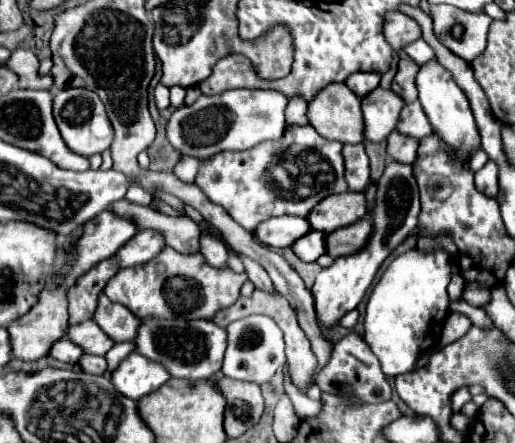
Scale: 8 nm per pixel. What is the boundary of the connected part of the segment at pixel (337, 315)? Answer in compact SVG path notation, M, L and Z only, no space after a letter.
M390 161L386 165L384 175L378 181L378 195L376 195L376 207L372 213L374 221L374 235L366 249L362 253L350 255L350 257L340 257L334 261L332 267L322 269L318 273L314 285L312 285L312 295L314 295L314 309L316 309L316 319L320 325L332 329L340 323L340 319L358 307L362 301L366 289L370 287L378 267L382 261L398 247L408 233L418 225L418 215L420 215L420 197L418 197L418 185L412 175L412 167L394 163Z

